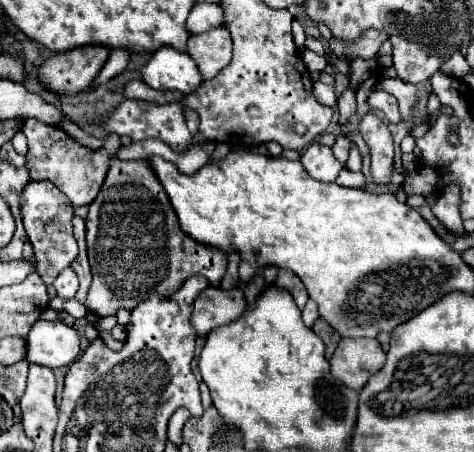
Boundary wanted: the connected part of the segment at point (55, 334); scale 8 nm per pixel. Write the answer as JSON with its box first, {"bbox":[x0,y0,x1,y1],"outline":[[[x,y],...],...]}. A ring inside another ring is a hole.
{"bbox":[26,320,80,368],"outline":[[[36,320],[26,336],[26,360],[48,368],[72,364],[80,354],[80,338],[64,322]]]}

